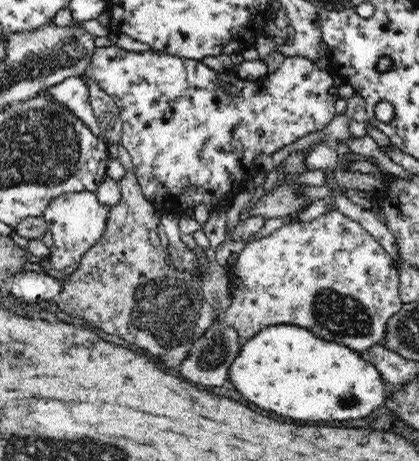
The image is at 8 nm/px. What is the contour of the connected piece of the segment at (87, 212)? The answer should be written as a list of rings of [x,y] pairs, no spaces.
[[[82,191],[62,194],[47,207],[43,217],[48,223],[48,230],[53,239],[48,259],[54,269],[64,271],[69,266],[80,262],[84,254],[88,252],[88,248],[92,248],[100,240],[106,226],[108,211],[108,207],[98,203],[96,194]]]

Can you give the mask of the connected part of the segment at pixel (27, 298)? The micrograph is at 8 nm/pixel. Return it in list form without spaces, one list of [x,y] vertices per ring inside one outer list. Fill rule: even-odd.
[[[21,271],[12,277],[12,287],[7,292],[22,303],[40,303],[54,298],[60,292],[60,281],[43,271]]]

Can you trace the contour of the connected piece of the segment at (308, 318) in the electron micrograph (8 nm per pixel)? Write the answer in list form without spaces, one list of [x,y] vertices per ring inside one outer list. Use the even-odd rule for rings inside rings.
[[[335,209],[326,211],[311,221],[287,223],[267,236],[248,240],[248,242],[244,243],[244,248],[240,250],[236,262],[232,264],[231,268],[226,268],[226,270],[232,286],[229,295],[230,303],[226,308],[215,309],[215,321],[232,327],[234,332],[238,333],[238,337],[242,340],[248,340],[248,338],[256,336],[256,334],[266,328],[266,326],[278,324],[296,325],[310,331],[310,333],[315,334],[316,337],[323,338],[328,342],[335,342],[336,344],[347,346],[352,350],[360,352],[362,350],[368,350],[368,348],[375,344],[382,343],[384,328],[386,328],[388,318],[390,318],[392,314],[396,314],[403,305],[399,293],[399,272],[397,271],[396,262],[394,262],[391,254],[388,254],[384,250],[384,247],[372,237],[366,229],[362,228],[360,223],[354,222],[354,220],[344,216],[342,212],[336,211]]]

